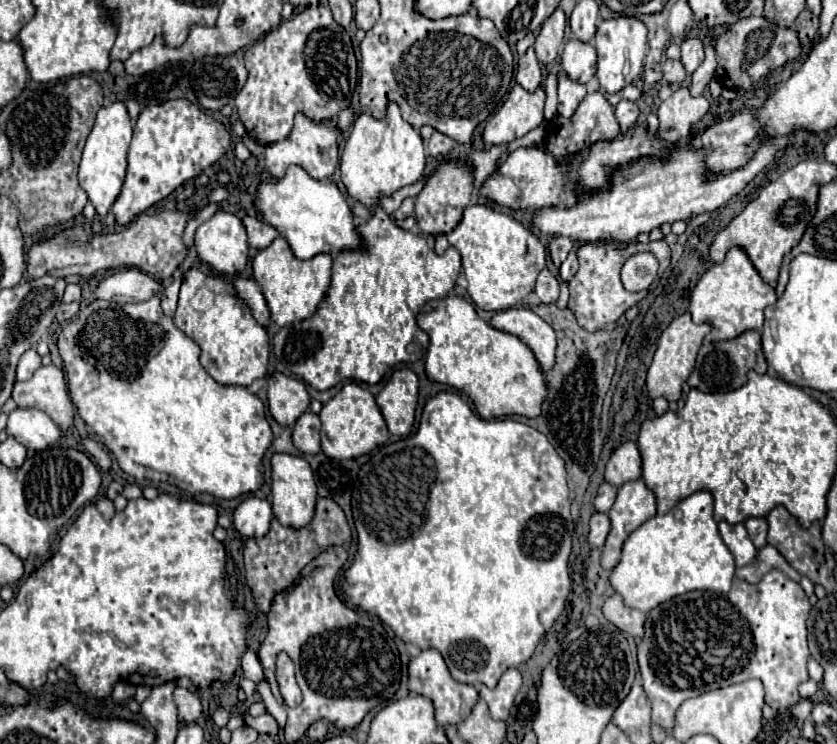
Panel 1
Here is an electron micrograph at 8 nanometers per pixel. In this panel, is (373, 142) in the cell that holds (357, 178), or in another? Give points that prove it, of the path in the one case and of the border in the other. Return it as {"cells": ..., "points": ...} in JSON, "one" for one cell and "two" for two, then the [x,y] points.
{"cells":"one","points":[[359,160]]}

